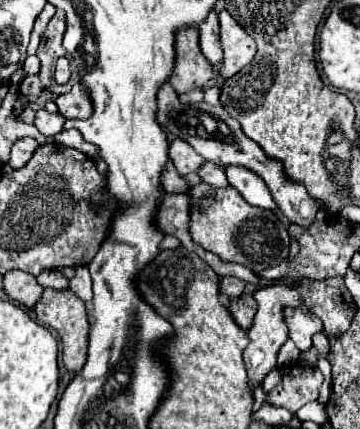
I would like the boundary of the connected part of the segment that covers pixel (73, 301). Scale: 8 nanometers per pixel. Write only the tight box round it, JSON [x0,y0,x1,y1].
[36,289,90,373]

